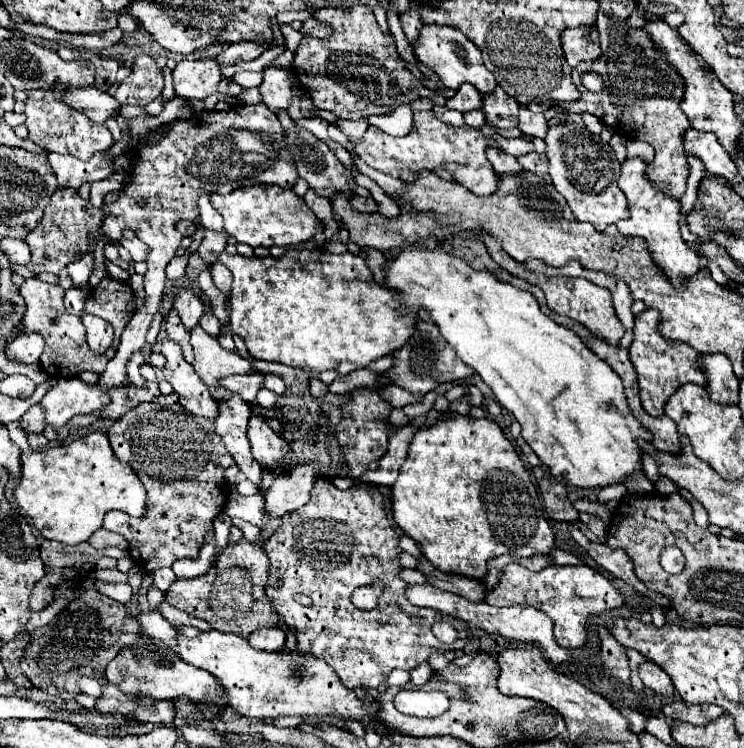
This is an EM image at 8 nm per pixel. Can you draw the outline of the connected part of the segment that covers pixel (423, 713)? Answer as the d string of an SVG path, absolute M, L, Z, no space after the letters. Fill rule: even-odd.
M401 689L394 699L396 709L416 717L438 717L448 709L448 695L441 691L424 692Z

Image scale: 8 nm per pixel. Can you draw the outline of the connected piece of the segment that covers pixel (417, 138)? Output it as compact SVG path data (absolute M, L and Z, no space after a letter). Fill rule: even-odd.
M416 111L414 113L414 127L408 135L404 137L392 137L382 133L376 127L368 127L366 135L356 143L356 153L358 157L370 165L376 171L388 173L396 179L412 183L418 179L418 173L424 169L436 169L444 167L456 183L464 185L472 193L480 195L490 195L498 187L498 175L492 171L490 161L486 159L486 147L498 147L498 143L490 137L484 137L478 127L452 127L442 123L432 111Z

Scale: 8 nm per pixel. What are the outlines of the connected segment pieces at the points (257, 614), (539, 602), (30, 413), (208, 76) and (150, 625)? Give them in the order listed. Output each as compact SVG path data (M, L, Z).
M242 539L238 545L228 545L226 551L218 557L216 565L208 569L208 573L194 579L176 579L164 593L166 601L176 609L208 621L216 631L234 633L244 639L256 629L276 627L280 619L272 611L270 599L266 599L264 595L268 559L264 559L266 553L262 549L262 543L264 539L260 539L256 545L250 545L246 539Z
M510 563L504 569L498 587L488 591L486 603L496 607L530 605L534 609L540 609L554 619L556 641L562 647L578 649L578 647L584 647L588 641L588 619L624 605L624 595L612 585L610 579L606 579L596 569L590 569L586 565L580 565L580 567L550 565L536 573L518 563Z
M32 405L32 407L22 415L20 427L22 427L26 433L42 433L42 429L46 427L42 407L40 407L40 405Z
M212 59L180 61L172 75L178 97L204 99L218 91L220 69Z
M150 611L146 615L140 613L138 621L140 621L142 629L148 631L156 641L166 643L168 647L176 645L176 629L160 613L156 613L156 611Z

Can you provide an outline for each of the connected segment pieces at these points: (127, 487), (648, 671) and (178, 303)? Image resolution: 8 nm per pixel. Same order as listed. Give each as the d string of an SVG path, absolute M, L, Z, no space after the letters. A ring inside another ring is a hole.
M90 433L86 437L74 439L68 445L50 447L44 451L24 451L22 453L22 477L14 489L14 499L20 509L24 509L30 517L34 527L46 539L54 539L66 545L76 545L88 541L88 537L102 527L102 519L108 511L118 509L132 517L142 517L146 513L146 489L134 469L128 463L116 459L106 433Z
M646 661L644 665L640 665L640 677L642 677L644 685L650 687L654 693L658 693L662 697L674 695L674 685L670 683L670 677L658 665Z
M182 287L182 289L178 291L176 301L174 301L174 309L178 311L178 315L180 315L186 331L192 331L192 329L200 323L200 319L202 319L202 315L204 315L204 305L202 305L202 303L198 301L198 297L190 291L190 287Z

